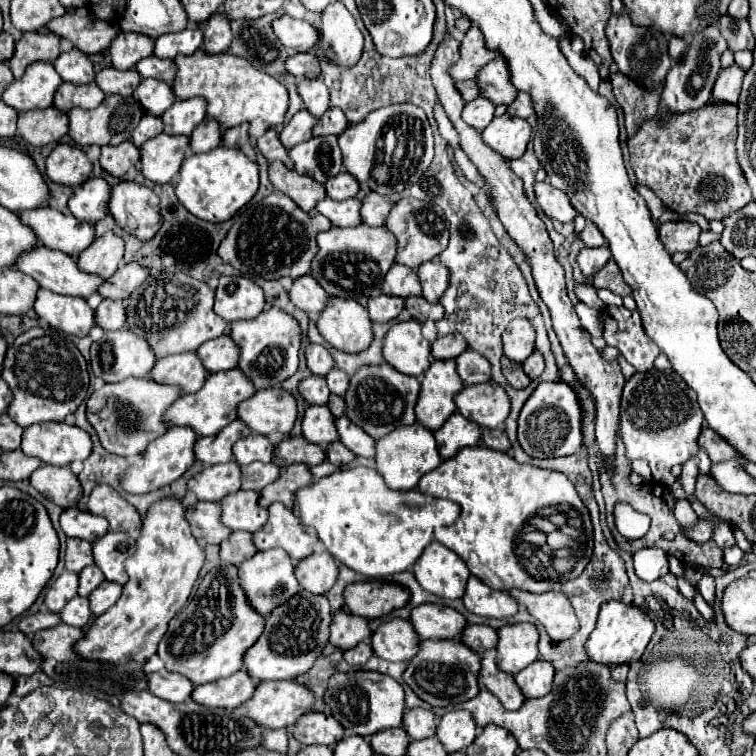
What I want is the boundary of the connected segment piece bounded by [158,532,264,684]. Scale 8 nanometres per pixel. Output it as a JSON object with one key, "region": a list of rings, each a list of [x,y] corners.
{"region":[[[232,532],[220,544],[220,560],[222,564],[234,564],[210,570],[204,580],[194,590],[192,600],[180,610],[158,646],[158,656],[162,658],[166,670],[178,672],[186,676],[192,684],[208,684],[220,678],[226,678],[242,668],[244,652],[260,638],[264,630],[264,618],[256,614],[240,588],[236,564],[256,554],[256,546],[252,542],[250,532]]]}

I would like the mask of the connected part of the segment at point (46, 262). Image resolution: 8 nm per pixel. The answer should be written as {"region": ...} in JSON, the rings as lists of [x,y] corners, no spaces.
{"region":[[[44,246],[22,252],[14,268],[32,276],[42,288],[48,288],[56,294],[88,298],[90,294],[98,292],[98,286],[102,284],[100,276],[80,272],[72,256]]]}

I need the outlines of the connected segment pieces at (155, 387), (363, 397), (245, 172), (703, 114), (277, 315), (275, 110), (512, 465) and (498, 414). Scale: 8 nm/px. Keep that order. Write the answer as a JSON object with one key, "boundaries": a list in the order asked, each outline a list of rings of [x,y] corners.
{"boundaries":[[[[128,378],[118,384],[100,384],[86,402],[86,418],[108,452],[128,458],[142,454],[152,440],[168,430],[162,422],[162,414],[178,396],[180,388],[156,384],[150,378]]],[[[390,364],[364,366],[350,376],[350,386],[348,386],[348,392],[344,394],[344,400],[346,400],[344,414],[356,426],[368,432],[374,440],[378,440],[388,432],[396,430],[398,426],[408,426],[416,422],[414,406],[418,400],[418,392],[420,392],[420,382],[412,376],[400,374]]],[[[218,146],[204,154],[188,156],[180,166],[180,180],[176,196],[180,204],[194,216],[206,222],[226,222],[244,204],[252,200],[258,190],[258,164],[248,160],[240,150]]],[[[708,104],[696,112],[676,114],[666,126],[658,126],[656,118],[648,120],[634,138],[628,140],[630,166],[636,174],[636,184],[648,186],[666,208],[678,214],[702,214],[706,220],[722,220],[728,214],[744,208],[752,200],[752,192],[744,178],[744,172],[736,160],[736,114],[732,104]]],[[[270,308],[254,320],[232,322],[230,338],[236,342],[240,356],[238,368],[252,380],[256,390],[278,388],[286,378],[298,370],[298,348],[300,348],[300,326],[298,322],[280,308]]],[[[196,50],[190,56],[176,56],[174,62],[176,62],[176,78],[172,84],[172,92],[180,100],[202,96],[208,104],[208,116],[218,120],[222,128],[252,122],[254,118],[260,118],[270,126],[280,126],[284,122],[288,108],[286,88],[276,78],[252,68],[248,60],[242,60],[240,56],[234,56],[230,52],[212,56],[202,50]]],[[[486,446],[462,448],[454,458],[448,458],[436,470],[426,472],[420,478],[418,490],[422,494],[430,494],[434,498],[446,498],[446,500],[460,504],[462,510],[460,510],[458,520],[450,526],[434,528],[432,542],[438,541],[446,548],[454,550],[460,558],[464,558],[468,570],[492,590],[512,590],[512,588],[520,588],[526,592],[554,590],[560,584],[560,576],[556,572],[550,572],[554,574],[552,578],[542,578],[544,564],[538,562],[534,554],[520,554],[520,532],[526,526],[526,522],[538,516],[538,512],[542,512],[544,508],[560,508],[560,514],[566,516],[568,520],[574,520],[576,524],[586,524],[584,518],[588,514],[574,484],[562,472],[542,470],[532,464],[518,464],[510,454],[504,454],[504,452],[486,448]]],[[[492,380],[484,384],[464,386],[454,396],[454,404],[464,418],[476,422],[480,428],[502,426],[510,412],[508,394]]]]}

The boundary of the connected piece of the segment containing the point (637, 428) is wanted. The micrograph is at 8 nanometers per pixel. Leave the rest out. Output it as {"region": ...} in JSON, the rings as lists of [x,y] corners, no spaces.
{"region":[[[674,370],[636,372],[626,382],[620,400],[620,434],[626,446],[628,460],[646,460],[654,480],[670,486],[670,466],[684,464],[700,450],[698,436],[702,430],[702,412],[696,402],[696,392],[684,384]]]}

